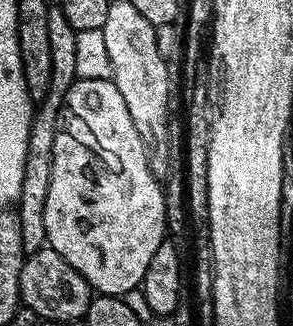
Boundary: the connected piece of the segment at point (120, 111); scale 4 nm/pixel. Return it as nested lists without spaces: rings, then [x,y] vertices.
[[[76,78],[75,83],[69,89],[69,93],[63,102],[65,114],[61,119],[61,126],[57,137],[53,141],[53,181],[49,181],[49,197],[45,201],[45,233],[47,234],[47,243],[85,281],[98,292],[99,295],[118,295],[126,296],[126,291],[131,291],[140,286],[149,269],[149,261],[153,261],[153,253],[156,253],[157,247],[161,245],[165,236],[169,222],[166,213],[166,197],[164,195],[164,184],[156,179],[155,175],[149,169],[149,159],[147,157],[147,146],[141,141],[141,133],[137,133],[137,125],[133,125],[133,117],[129,117],[129,109],[125,106],[125,97],[121,97],[121,89],[110,79],[81,79]]]

